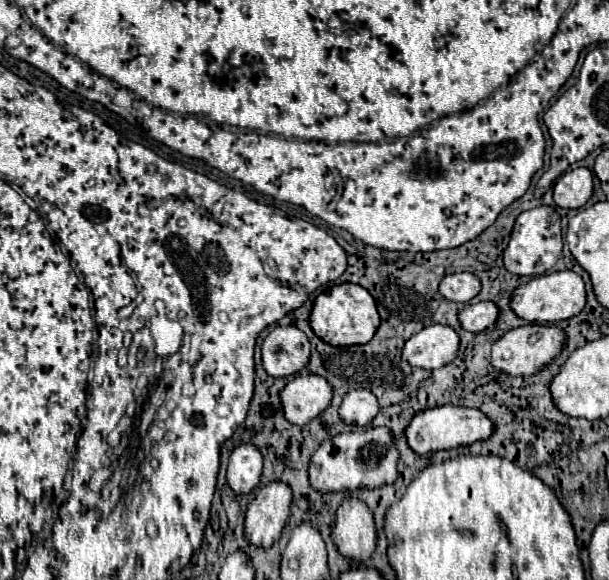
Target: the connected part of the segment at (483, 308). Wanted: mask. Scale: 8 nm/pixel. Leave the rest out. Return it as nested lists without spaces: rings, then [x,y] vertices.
[[[488,301],[470,303],[470,305],[462,307],[458,313],[458,321],[460,321],[462,329],[472,331],[472,333],[484,331],[486,327],[494,325],[496,317],[498,317],[498,307],[494,303],[488,303]]]

